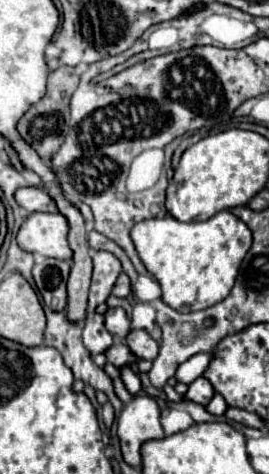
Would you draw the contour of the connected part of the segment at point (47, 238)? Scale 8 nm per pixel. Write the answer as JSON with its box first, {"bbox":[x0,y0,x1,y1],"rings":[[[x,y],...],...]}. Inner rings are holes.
{"bbox":[16,213,72,259],"rings":[[[30,213],[24,219],[16,239],[24,251],[40,253],[44,257],[54,259],[72,259],[66,235],[68,235],[68,223],[64,215]]]}

